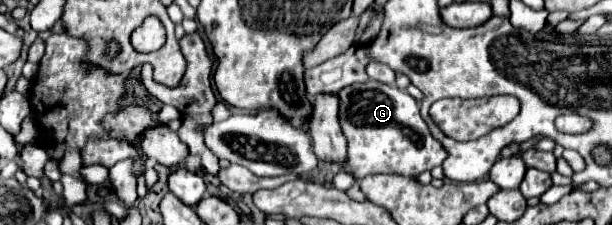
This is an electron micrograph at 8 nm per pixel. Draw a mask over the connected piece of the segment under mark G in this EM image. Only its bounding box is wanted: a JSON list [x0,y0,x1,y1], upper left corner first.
[337,79,447,179]

